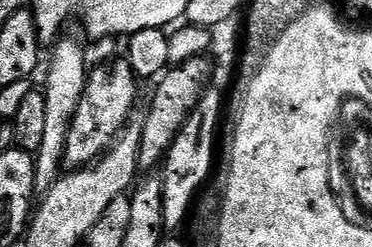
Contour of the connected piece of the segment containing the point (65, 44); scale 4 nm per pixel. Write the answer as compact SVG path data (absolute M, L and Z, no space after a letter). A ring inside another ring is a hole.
M63 38L54 45L54 48L51 69L47 72L47 88L45 87L45 139L41 142L38 152L34 153L35 187L39 190L53 187L61 175L67 131L71 126L73 114L81 102L81 94L85 90L89 75L87 56L77 41Z

